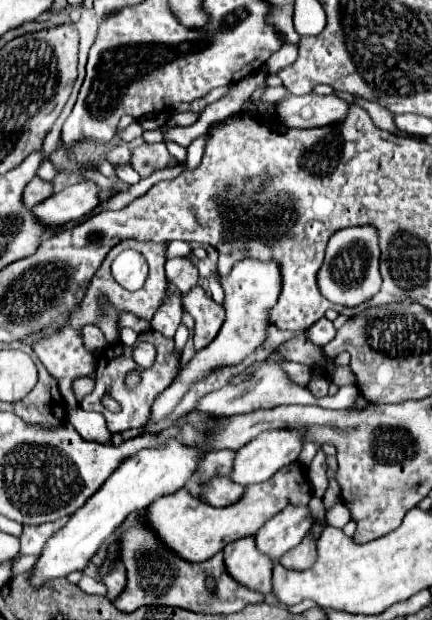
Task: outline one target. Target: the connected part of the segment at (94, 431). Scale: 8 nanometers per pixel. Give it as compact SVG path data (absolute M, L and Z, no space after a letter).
M67 408L69 416L67 422L71 426L75 426L75 430L91 442L99 442L99 444L111 444L111 432L107 430L105 424L105 416L99 412L85 412L81 408Z

